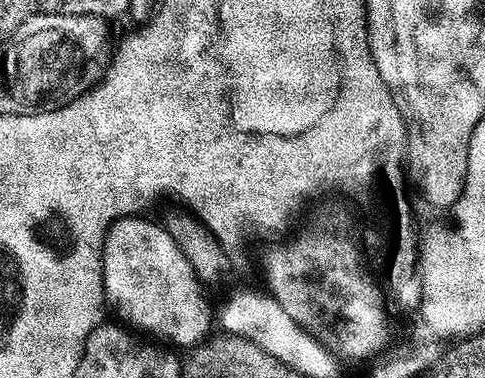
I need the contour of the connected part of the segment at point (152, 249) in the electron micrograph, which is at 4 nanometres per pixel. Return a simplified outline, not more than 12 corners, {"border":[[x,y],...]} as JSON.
{"border":[[120,219],[102,247],[123,324],[197,348],[210,303],[169,230]]}

